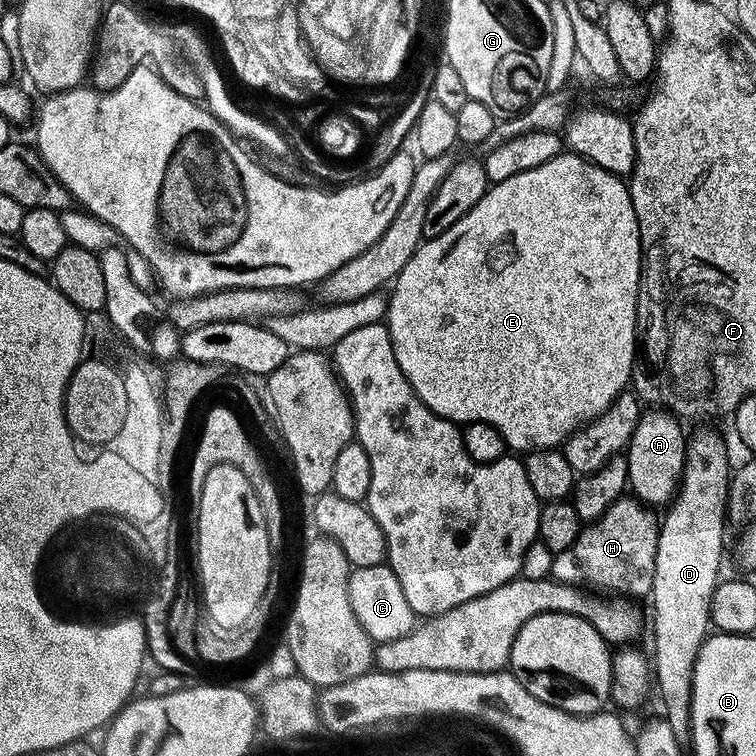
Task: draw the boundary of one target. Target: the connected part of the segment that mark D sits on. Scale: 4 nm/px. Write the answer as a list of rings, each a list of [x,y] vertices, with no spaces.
[[[696,426],[686,440],[684,473],[680,488],[671,504],[667,505],[665,516],[660,520],[660,537],[656,569],[652,579],[652,648],[650,659],[654,665],[654,688],[664,699],[662,718],[670,724],[678,742],[683,746],[692,743],[692,683],[694,666],[704,641],[710,635],[711,600],[718,581],[721,579],[720,563],[724,560],[724,511],[730,505],[730,485],[734,475],[734,464],[728,461],[728,448],[724,440],[712,428]]]

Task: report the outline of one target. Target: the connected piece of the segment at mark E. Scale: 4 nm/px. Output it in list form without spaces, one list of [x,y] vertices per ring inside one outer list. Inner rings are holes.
[[[561,154],[542,166],[534,166],[534,170],[492,184],[478,206],[458,218],[446,234],[424,240],[391,285],[386,323],[394,346],[394,358],[398,358],[402,374],[406,374],[418,398],[422,398],[434,414],[457,426],[486,422],[500,431],[505,445],[513,453],[527,454],[539,448],[560,448],[573,432],[579,432],[585,424],[600,417],[629,387],[634,376],[632,363],[636,356],[638,360],[636,299],[639,285],[640,231],[627,183],[615,172],[599,168],[583,156]]]

